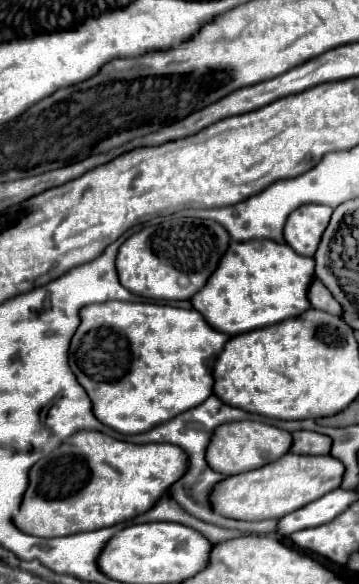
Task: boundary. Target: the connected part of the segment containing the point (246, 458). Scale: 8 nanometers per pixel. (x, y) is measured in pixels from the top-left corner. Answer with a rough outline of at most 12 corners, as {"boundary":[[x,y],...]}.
{"boundary":[[263,422],[215,430],[207,462],[223,476],[289,452],[293,436]]}

